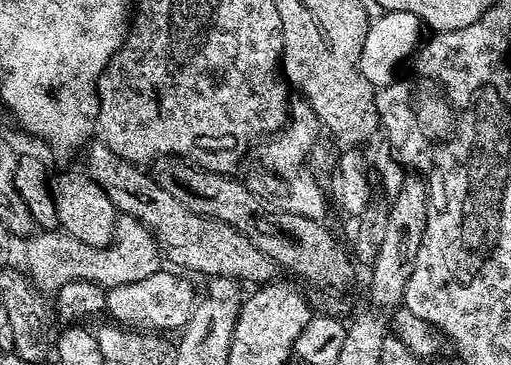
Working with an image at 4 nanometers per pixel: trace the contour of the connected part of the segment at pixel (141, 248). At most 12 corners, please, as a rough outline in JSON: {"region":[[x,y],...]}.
{"region":[[118,215],[94,248],[57,230],[26,244],[34,287],[73,281],[108,290],[163,266],[152,233]]}

